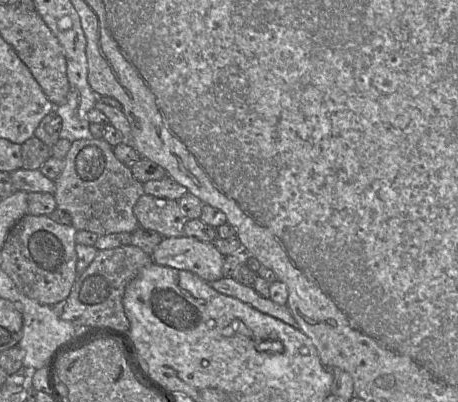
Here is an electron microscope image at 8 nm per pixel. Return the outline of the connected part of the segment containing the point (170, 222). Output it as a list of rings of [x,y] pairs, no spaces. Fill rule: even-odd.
[[[143,194],[133,208],[134,214],[143,228],[154,230],[162,237],[180,237],[184,235],[184,226],[189,220],[183,215],[178,201],[158,198],[153,195]]]

